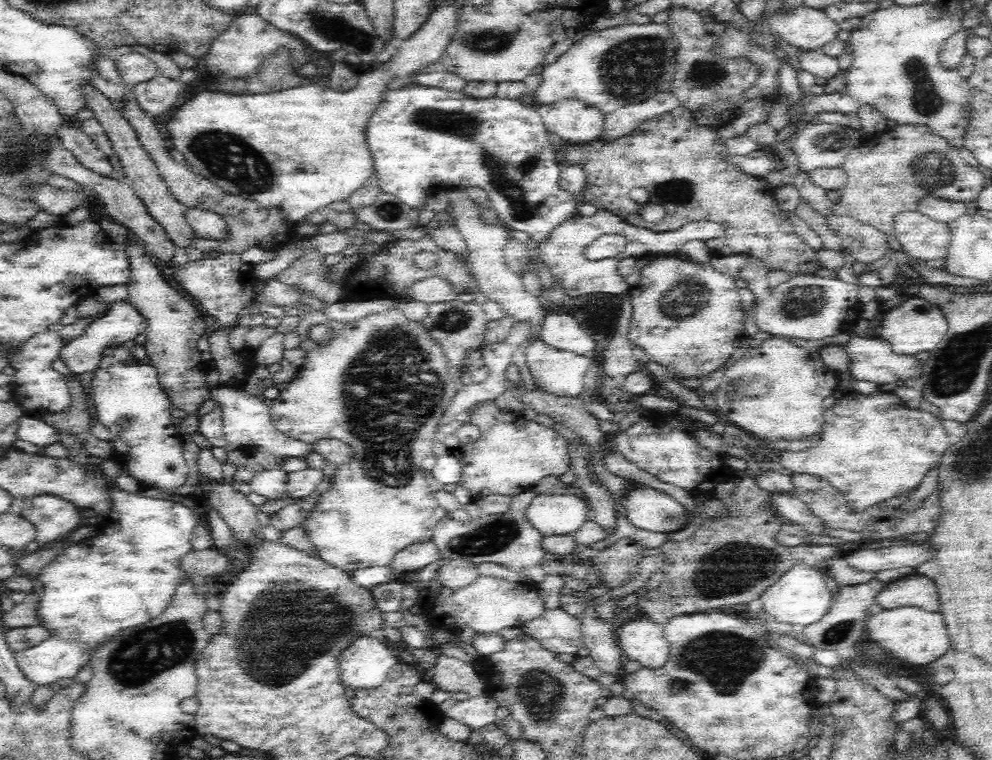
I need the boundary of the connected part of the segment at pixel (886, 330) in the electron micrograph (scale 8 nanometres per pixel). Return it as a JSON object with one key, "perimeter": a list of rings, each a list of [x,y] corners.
{"perimeter":[[[914,296],[902,299],[900,306],[885,313],[884,320],[877,328],[877,336],[888,341],[896,354],[915,355],[931,351],[947,333],[947,328],[947,320],[938,306]]]}

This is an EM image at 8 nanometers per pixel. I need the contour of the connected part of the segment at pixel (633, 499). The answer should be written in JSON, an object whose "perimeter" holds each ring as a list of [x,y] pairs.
{"perimeter":[[[644,486],[631,490],[623,498],[621,506],[636,528],[648,532],[678,532],[685,528],[692,517],[692,512],[673,496]]]}

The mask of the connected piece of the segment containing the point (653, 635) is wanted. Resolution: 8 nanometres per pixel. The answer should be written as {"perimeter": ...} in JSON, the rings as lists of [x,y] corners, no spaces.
{"perimeter":[[[638,618],[622,626],[620,652],[624,660],[634,660],[644,668],[659,669],[669,657],[669,644],[659,624]]]}

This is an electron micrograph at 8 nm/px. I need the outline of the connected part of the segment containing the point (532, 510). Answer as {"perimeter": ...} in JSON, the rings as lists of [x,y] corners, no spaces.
{"perimeter":[[[540,493],[524,512],[530,524],[543,535],[575,533],[587,520],[589,506],[578,494]]]}

